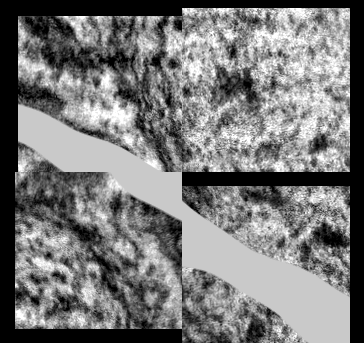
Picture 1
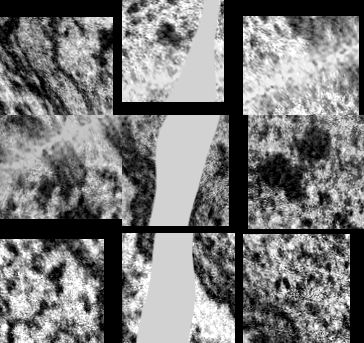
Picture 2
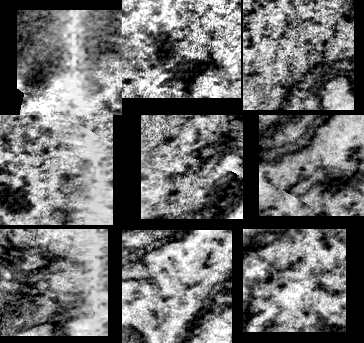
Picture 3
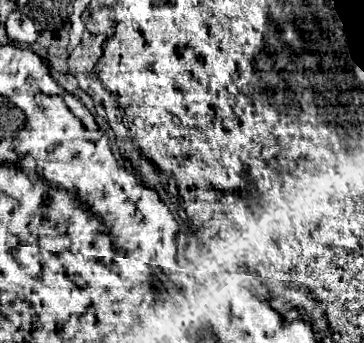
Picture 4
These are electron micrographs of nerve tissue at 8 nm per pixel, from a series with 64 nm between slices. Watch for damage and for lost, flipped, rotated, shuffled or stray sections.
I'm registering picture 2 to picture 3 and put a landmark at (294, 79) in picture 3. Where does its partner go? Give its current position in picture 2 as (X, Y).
(275, 291)

